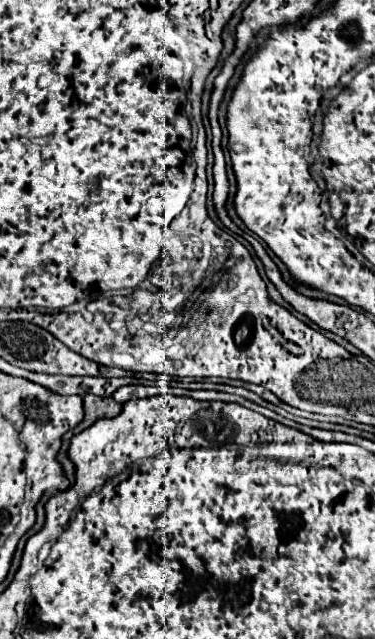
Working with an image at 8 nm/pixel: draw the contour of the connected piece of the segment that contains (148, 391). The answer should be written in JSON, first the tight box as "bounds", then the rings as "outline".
{"bounds":[113,385,159,403],"outline":[[[125,385],[125,387],[117,389],[117,393],[113,393],[113,399],[115,399],[117,403],[127,403],[129,399],[135,399],[135,397],[151,397],[151,395],[159,395],[159,387]]]}

